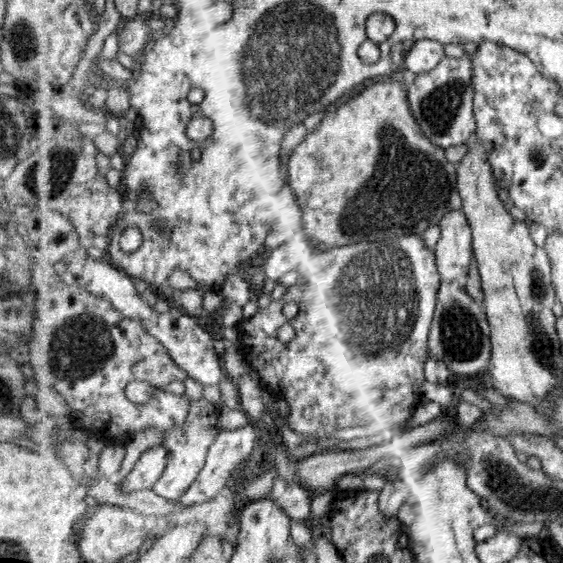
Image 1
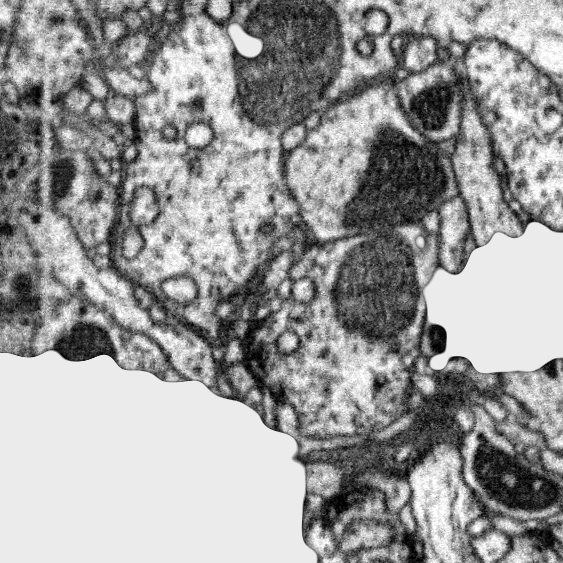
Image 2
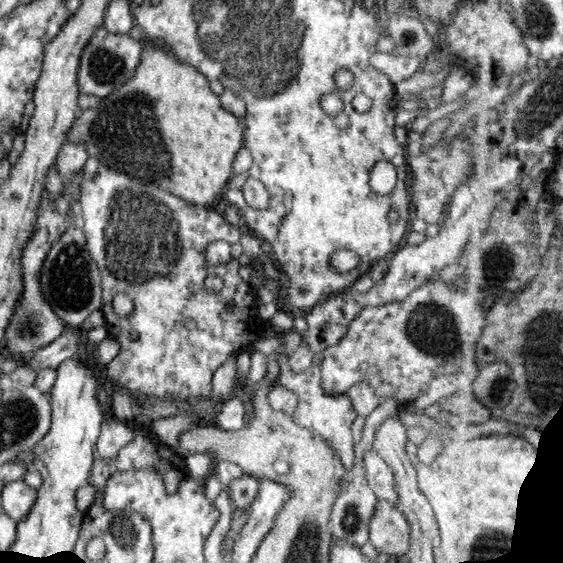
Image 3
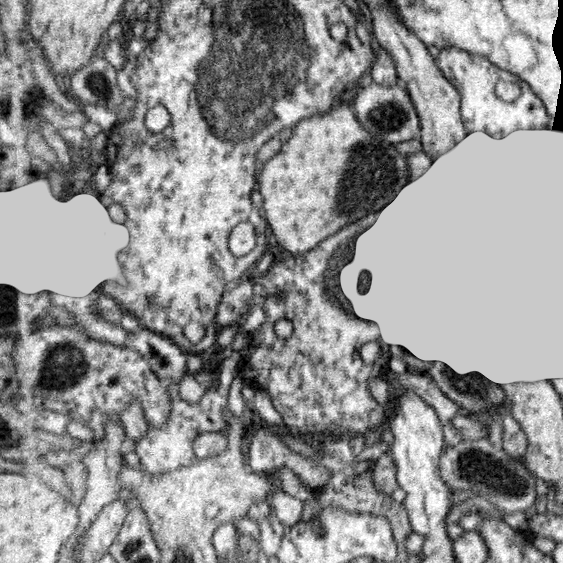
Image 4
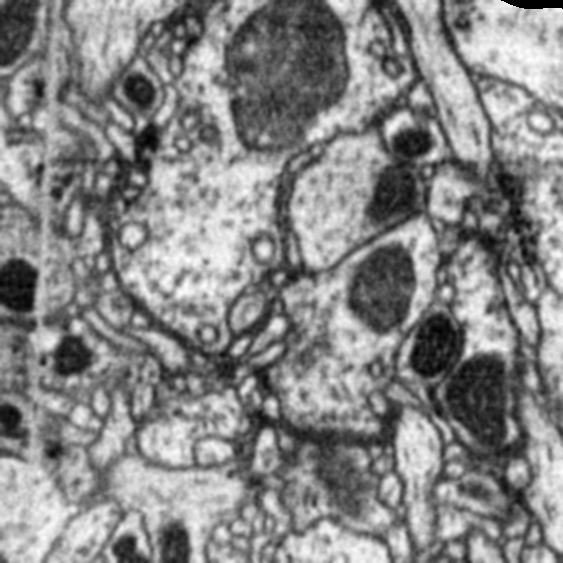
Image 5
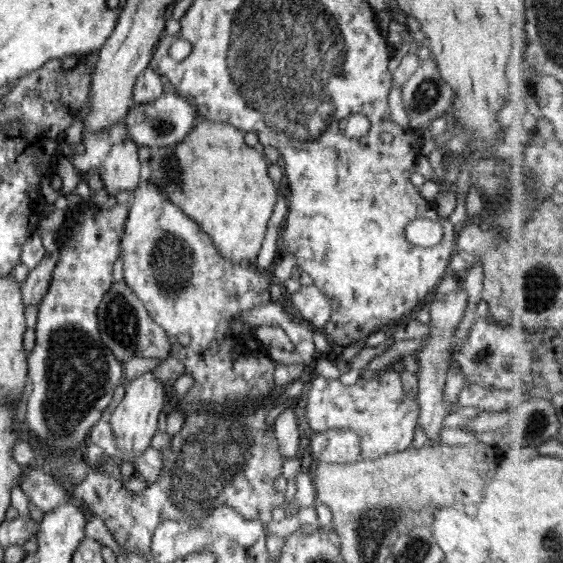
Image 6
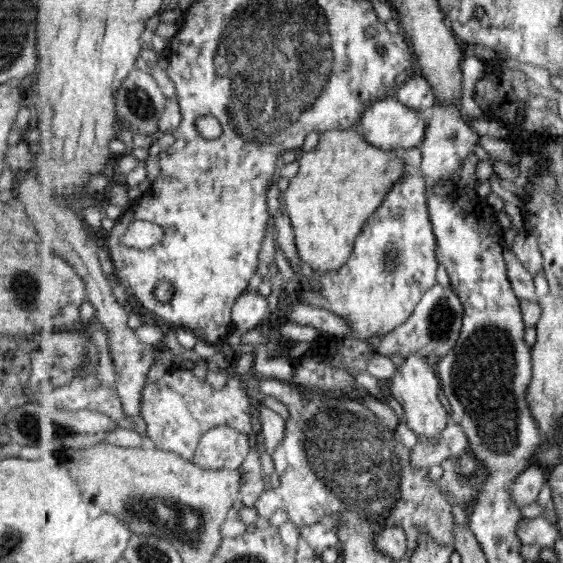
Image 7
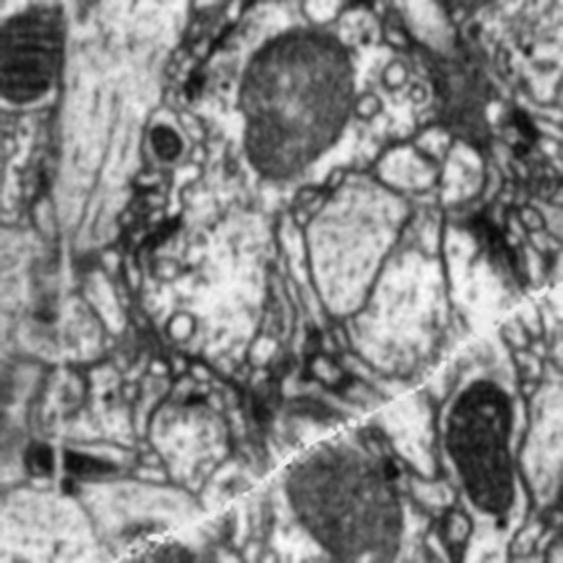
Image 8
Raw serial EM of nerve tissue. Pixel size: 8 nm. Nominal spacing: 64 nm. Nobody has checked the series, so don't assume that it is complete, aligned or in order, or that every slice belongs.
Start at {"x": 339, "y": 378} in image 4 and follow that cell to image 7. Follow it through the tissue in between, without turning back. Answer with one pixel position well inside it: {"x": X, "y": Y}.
{"x": 393, "y": 263}

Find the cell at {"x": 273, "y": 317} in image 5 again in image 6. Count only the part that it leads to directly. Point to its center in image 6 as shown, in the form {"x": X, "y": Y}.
{"x": 272, "y": 313}

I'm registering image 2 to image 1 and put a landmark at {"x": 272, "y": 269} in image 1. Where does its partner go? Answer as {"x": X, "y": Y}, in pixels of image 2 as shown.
{"x": 274, "y": 275}

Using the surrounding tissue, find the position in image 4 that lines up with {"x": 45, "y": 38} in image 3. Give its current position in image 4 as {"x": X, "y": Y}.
{"x": 458, "y": 84}

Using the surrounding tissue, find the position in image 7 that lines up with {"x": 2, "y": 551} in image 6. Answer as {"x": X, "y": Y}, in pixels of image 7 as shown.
{"x": 560, "y": 551}

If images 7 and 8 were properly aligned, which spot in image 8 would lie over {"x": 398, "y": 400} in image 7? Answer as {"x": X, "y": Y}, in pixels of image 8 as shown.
{"x": 395, "y": 451}

